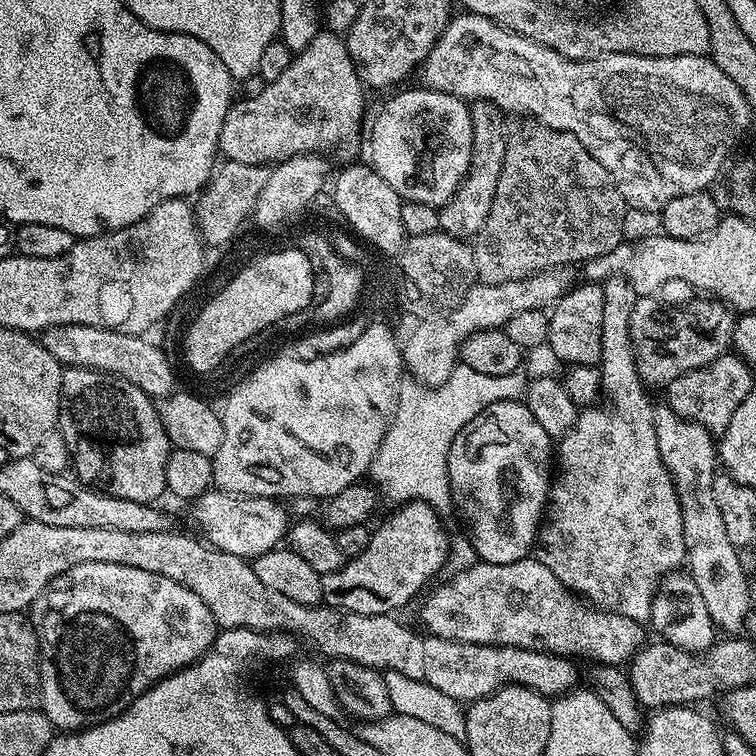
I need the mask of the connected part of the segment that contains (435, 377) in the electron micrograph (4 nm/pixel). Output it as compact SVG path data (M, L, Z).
M568 266L547 268L545 272L535 272L524 280L486 284L477 282L462 298L462 302L450 312L439 318L430 319L426 325L417 323L415 329L402 344L404 366L415 383L436 388L458 367L458 349L463 340L470 334L481 332L487 328L503 328L514 318L514 314L522 314L535 308L547 309L562 299L569 288L573 287L573 269Z

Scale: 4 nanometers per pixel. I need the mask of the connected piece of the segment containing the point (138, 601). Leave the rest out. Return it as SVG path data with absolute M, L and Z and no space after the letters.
M82 562L62 574L58 574L42 590L42 594L30 609L32 625L36 627L36 633L40 639L40 703L42 711L52 723L53 729L61 733L78 732L82 728L92 728L95 724L101 724L107 720L113 720L122 715L141 694L160 680L188 668L194 661L200 660L212 649L212 643L216 640L218 625L210 606L194 594L194 590L186 590L174 578L162 578L162 574L150 574L150 570L138 570L135 566L118 566L114 562Z

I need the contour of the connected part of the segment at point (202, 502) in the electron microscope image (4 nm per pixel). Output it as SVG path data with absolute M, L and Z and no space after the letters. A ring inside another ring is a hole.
M209 490L191 501L192 520L200 527L199 535L213 548L226 554L255 558L277 547L287 537L288 512L279 499L271 496L234 496L231 492Z

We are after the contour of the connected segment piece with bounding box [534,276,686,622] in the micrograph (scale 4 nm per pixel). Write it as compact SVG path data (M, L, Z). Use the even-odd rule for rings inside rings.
M609 276L603 281L602 290L602 354L598 369L601 376L600 390L603 399L608 399L608 404L601 403L599 406L585 407L579 413L571 428L565 436L559 437L558 451L554 456L555 472L554 479L550 484L548 502L544 509L544 515L540 521L538 529L538 543L534 548L535 559L542 561L548 567L550 574L558 578L570 592L585 601L591 602L595 607L602 608L606 612L617 612L631 620L647 621L652 614L652 600L655 598L660 586L660 581L671 572L677 571L686 560L686 542L682 534L682 506L678 502L676 487L672 481L672 475L666 470L662 458L658 454L658 438L654 430L654 403L648 397L649 389L640 380L640 375L636 369L636 359L634 350L630 342L630 314L634 314L634 306L638 299L634 286L621 276Z

